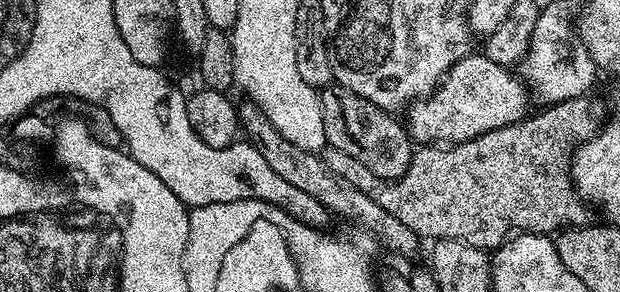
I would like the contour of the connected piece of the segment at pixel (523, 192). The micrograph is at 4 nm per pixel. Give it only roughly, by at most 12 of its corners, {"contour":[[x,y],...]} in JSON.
{"contour":[[587,95],[380,179],[328,171],[420,239],[497,251],[591,224],[570,160],[600,128]]}

